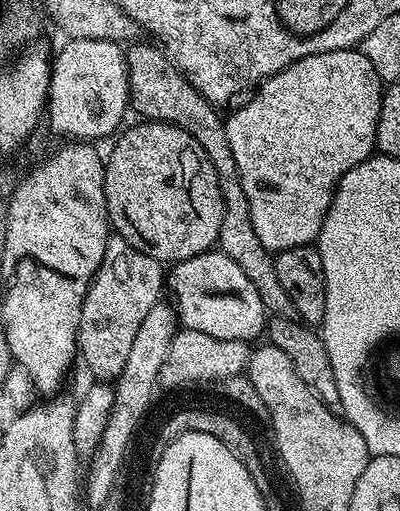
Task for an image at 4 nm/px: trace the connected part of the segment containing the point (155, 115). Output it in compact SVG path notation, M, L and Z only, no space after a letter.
M131 44L125 50L130 105L133 112L135 109L139 118L148 121L166 121L170 125L180 127L204 147L204 155L208 155L208 159L212 159L212 167L216 167L220 195L224 199L224 219L220 219L217 248L224 255L228 255L228 259L232 259L232 263L236 263L236 267L240 267L240 271L244 271L248 279L252 279L252 287L256 287L267 314L297 318L296 307L292 307L292 299L288 299L288 294L276 276L275 254L266 249L264 243L260 243L260 238L252 228L252 215L248 211L248 199L240 183L236 158L232 155L232 147L228 147L223 114L218 114L221 112L210 104L209 99L192 87L186 74L173 65L161 48L155 44L142 44Z

